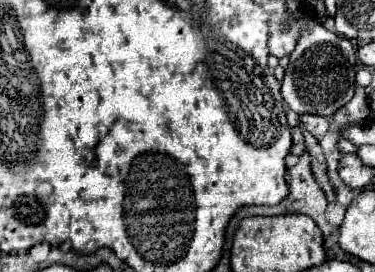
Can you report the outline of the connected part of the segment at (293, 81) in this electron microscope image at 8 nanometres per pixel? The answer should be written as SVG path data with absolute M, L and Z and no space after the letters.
M310 18L304 32L298 38L290 64L282 82L282 96L290 110L296 114L318 114L331 117L354 96L356 74L356 48L350 40L330 32L316 18Z

